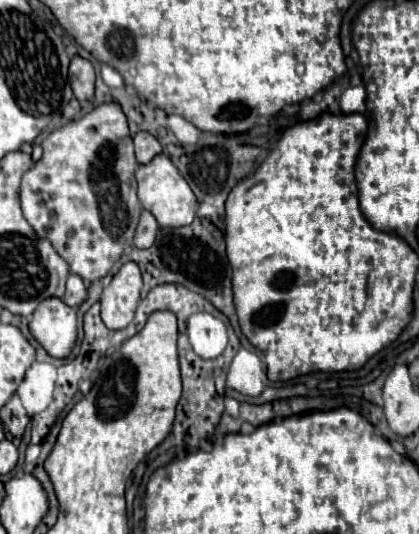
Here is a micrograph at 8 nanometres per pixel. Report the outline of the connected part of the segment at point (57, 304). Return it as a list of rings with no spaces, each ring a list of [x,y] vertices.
[[[45,298],[33,312],[29,330],[51,356],[65,358],[77,338],[77,312],[59,298]]]

